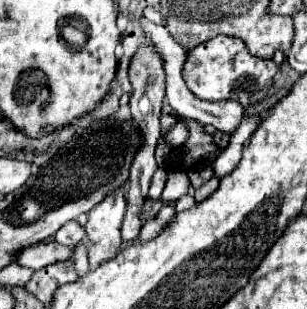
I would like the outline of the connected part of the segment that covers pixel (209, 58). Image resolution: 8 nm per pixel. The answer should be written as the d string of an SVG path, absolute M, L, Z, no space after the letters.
M219 35L213 39L203 41L195 49L189 51L185 67L183 67L183 81L191 89L191 93L205 101L239 101L245 109L263 101L273 87L273 77L281 69L275 65L273 59L259 59L247 53L247 45L239 41L239 37Z

